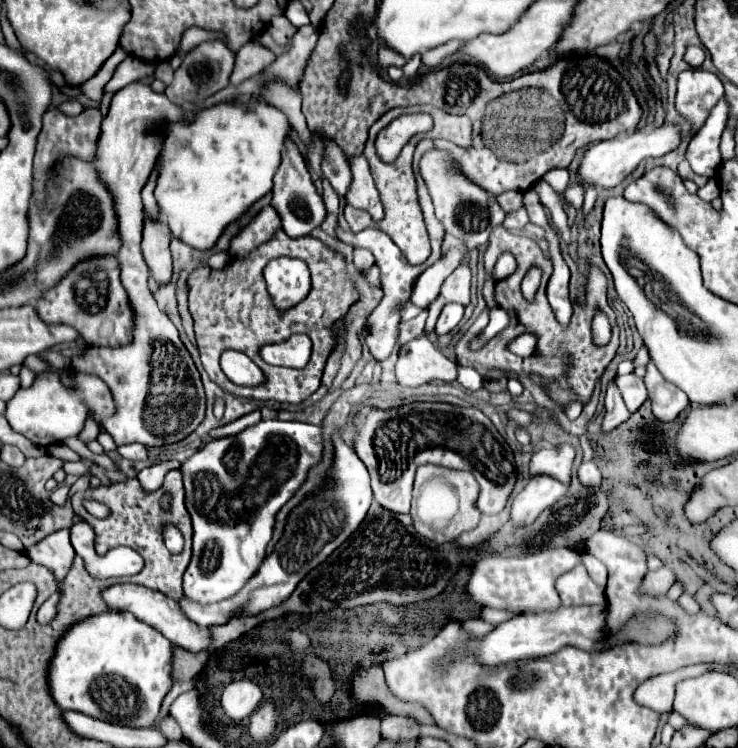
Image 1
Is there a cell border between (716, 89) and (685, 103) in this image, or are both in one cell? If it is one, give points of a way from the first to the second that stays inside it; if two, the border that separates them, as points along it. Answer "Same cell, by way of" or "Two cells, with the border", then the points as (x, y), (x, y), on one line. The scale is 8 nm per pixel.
Same cell, by way of (708, 81)

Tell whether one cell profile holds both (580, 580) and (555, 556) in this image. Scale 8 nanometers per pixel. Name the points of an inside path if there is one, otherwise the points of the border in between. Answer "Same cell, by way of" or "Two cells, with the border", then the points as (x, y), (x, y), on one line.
Two cells, with the border (561, 606), (560, 596), (555, 588), (556, 579), (569, 570), (574, 569), (576, 565), (583, 563)

